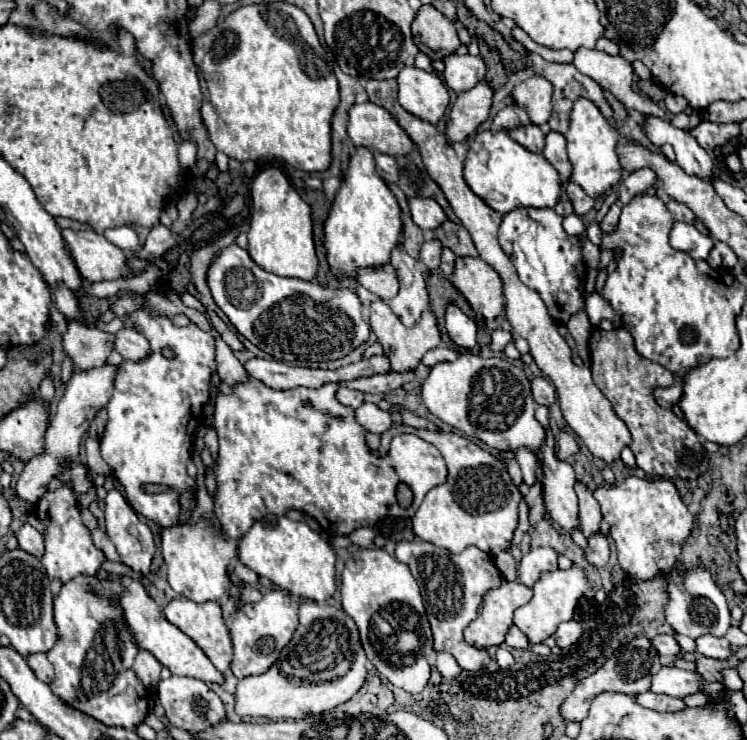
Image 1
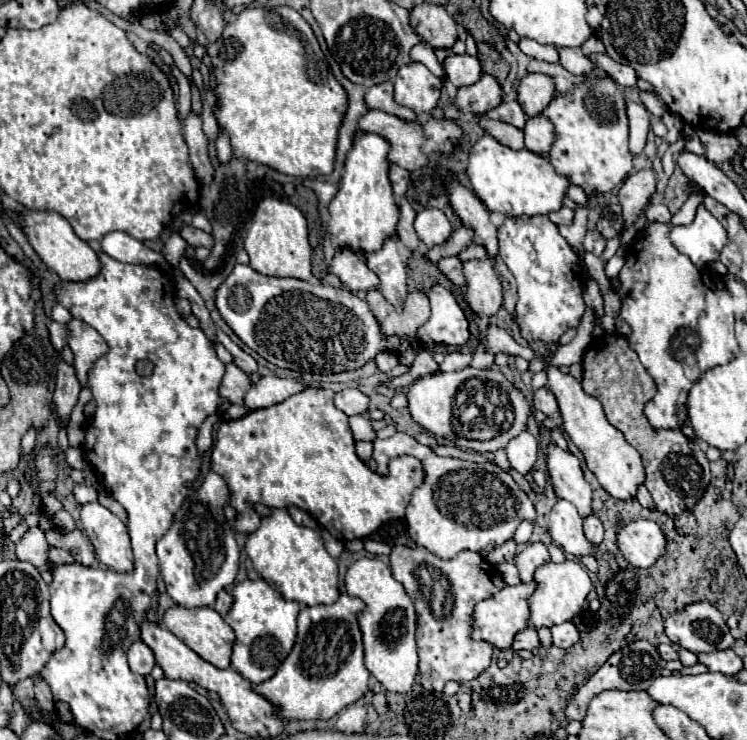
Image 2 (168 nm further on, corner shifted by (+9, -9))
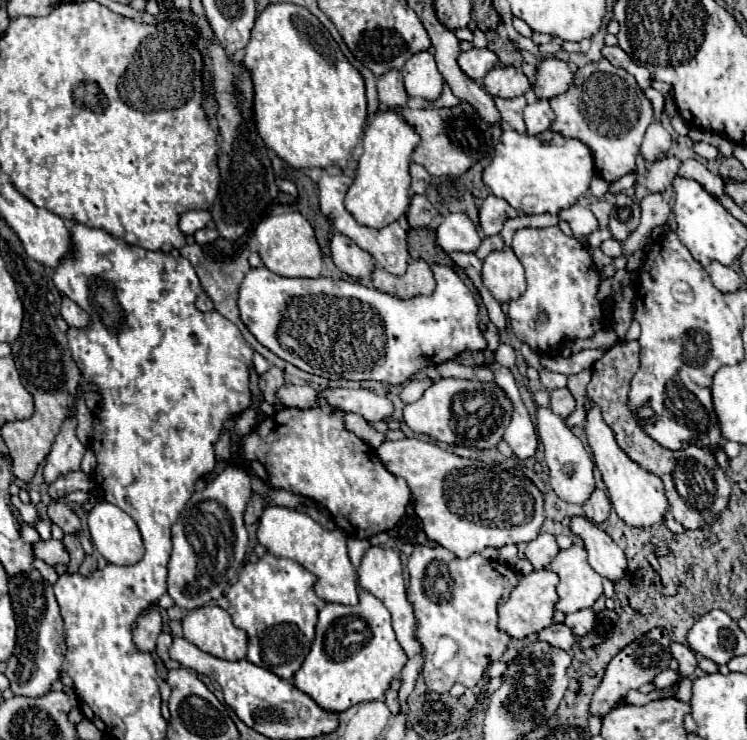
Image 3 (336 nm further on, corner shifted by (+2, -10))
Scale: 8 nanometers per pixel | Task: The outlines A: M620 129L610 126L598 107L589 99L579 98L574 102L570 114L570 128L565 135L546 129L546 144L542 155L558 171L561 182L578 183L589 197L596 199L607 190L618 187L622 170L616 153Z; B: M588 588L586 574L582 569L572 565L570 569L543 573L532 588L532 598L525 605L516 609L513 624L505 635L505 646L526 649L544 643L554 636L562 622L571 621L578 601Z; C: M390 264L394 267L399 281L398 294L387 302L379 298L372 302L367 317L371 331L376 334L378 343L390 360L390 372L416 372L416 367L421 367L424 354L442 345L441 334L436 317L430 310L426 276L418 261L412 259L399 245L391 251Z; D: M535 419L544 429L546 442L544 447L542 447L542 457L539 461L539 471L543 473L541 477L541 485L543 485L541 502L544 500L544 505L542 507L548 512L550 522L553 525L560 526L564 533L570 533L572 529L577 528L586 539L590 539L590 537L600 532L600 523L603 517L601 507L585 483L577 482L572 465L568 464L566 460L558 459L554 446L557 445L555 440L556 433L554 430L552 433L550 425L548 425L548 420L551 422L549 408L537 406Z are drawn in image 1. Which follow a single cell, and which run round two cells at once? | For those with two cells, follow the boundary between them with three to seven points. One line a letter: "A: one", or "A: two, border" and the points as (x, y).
A: two, border (566, 136), (566, 154), (571, 164), (569, 180)
B: two, border (513, 623), (525, 636), (529, 647)
C: two, border (387, 302), (390, 310), (409, 327), (413, 326), (429, 310)
D: two, border (577, 482), (574, 485), (578, 506), (577, 527)

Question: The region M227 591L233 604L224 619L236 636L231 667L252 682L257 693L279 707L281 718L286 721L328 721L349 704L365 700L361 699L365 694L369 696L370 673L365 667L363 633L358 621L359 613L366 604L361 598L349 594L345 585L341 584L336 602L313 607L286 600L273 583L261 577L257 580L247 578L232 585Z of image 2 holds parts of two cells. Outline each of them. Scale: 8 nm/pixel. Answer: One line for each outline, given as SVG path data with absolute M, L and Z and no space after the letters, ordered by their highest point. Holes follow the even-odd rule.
M261 577L257 580L247 578L232 585L227 591L233 604L224 619L233 628L236 636L231 667L252 682L252 685L257 686L270 680L289 656L297 639L297 617L303 606L297 601L286 600L273 583Z
M341 584L339 599L333 604L301 607L297 617L297 639L289 656L281 663L279 670L270 680L254 686L257 693L264 695L279 707L281 718L286 721L328 721L349 704L365 700L361 699L365 694L369 696L370 673L365 667L363 633L358 621L359 613L365 607L363 600L349 594L343 584Z

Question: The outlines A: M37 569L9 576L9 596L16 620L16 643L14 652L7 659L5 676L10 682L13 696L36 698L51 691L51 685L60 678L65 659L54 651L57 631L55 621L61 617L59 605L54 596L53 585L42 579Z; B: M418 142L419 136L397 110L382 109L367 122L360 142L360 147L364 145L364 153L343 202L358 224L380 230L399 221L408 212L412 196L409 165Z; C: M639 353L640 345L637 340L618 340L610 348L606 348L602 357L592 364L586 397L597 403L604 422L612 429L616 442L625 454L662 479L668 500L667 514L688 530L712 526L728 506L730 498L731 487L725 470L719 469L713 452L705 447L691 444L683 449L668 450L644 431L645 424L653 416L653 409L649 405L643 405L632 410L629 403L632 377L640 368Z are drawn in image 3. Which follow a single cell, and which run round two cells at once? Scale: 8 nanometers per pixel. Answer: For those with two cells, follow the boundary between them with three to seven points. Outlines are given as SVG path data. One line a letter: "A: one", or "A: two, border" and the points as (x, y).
A: one
B: one
C: one

